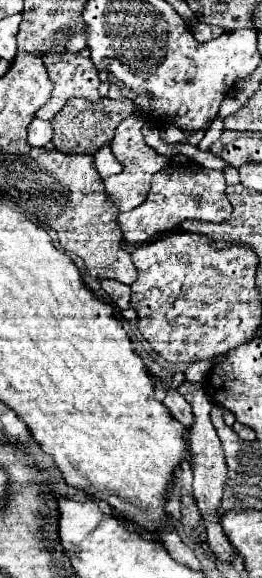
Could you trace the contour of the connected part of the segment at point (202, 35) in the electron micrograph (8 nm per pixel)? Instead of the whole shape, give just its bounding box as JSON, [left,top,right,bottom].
[192,22,224,42]

